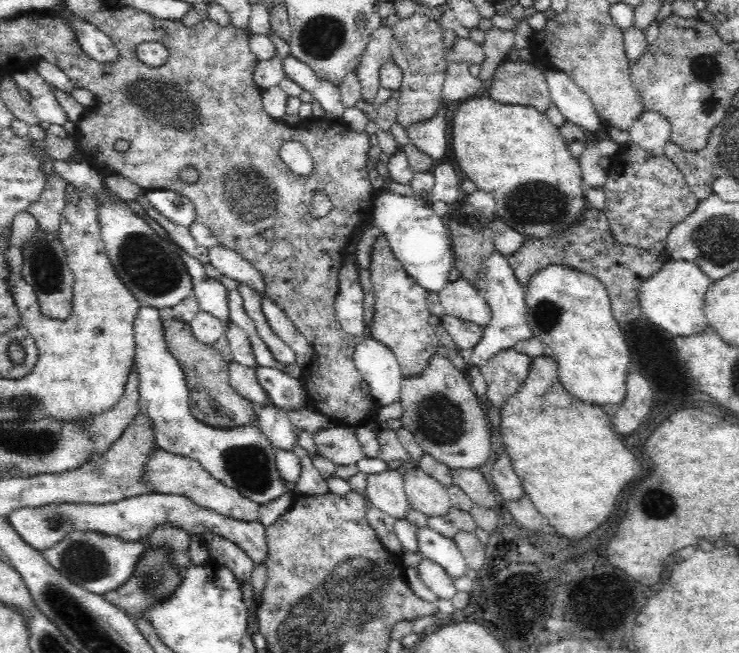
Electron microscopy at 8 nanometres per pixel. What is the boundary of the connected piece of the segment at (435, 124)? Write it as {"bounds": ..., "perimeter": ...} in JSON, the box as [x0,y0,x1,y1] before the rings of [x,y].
{"bounds":[407,107,448,163],"perimeter":[[[441,107],[437,114],[424,123],[414,124],[407,128],[411,144],[418,150],[433,158],[437,163],[446,156],[448,150],[448,120],[446,120],[446,110]]]}

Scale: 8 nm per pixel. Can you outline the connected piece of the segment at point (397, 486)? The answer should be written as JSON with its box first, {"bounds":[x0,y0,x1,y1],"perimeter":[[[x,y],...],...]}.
{"bounds":[366,467,409,520],"perimeter":[[[389,467],[380,474],[367,475],[366,494],[372,505],[395,520],[405,518],[409,500],[403,485],[403,474],[396,469]]]}

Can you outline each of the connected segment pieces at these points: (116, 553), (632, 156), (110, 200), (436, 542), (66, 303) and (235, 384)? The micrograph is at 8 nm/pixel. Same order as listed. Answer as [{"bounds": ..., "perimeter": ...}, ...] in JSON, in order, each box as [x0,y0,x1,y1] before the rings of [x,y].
[{"bounds":[41,531,144,595],"perimeter":[[[72,531],[54,546],[41,551],[48,564],[62,576],[96,595],[104,595],[122,587],[138,569],[144,546],[139,543],[125,543],[116,538],[104,538],[96,532]]]},{"bounds":[602,142,698,256],"perimeter":[[[632,142],[622,145],[619,152],[610,157],[603,187],[605,207],[602,209],[609,222],[610,233],[620,244],[642,248],[655,256],[665,253],[671,228],[696,210],[698,199],[671,160],[651,156]]]},{"bounds":[95,185,193,308],"perimeter":[[[106,185],[104,194],[95,200],[95,207],[108,259],[119,279],[138,299],[139,306],[172,308],[193,294],[192,279],[172,240],[160,237]]]},{"bounds":[416,526,469,580],"perimeter":[[[428,526],[418,528],[416,538],[423,558],[440,564],[452,580],[469,573],[464,557],[454,540],[444,538]]]},{"bounds":[21,225,73,322],"perimeter":[[[37,225],[33,235],[21,245],[21,259],[24,260],[21,274],[33,288],[41,314],[48,317],[50,322],[66,320],[72,314],[73,272],[67,264],[67,253],[59,237]]]},{"bounds":[228,360,272,406],"perimeter":[[[234,360],[228,363],[228,368],[230,384],[238,395],[254,404],[254,406],[272,404],[268,394],[258,382],[254,369],[242,366]]]}]

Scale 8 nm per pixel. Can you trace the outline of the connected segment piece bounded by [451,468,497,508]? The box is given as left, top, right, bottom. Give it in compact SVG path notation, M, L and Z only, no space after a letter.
M478 469L451 471L451 475L454 479L453 484L459 486L473 504L484 508L497 508L492 489Z

